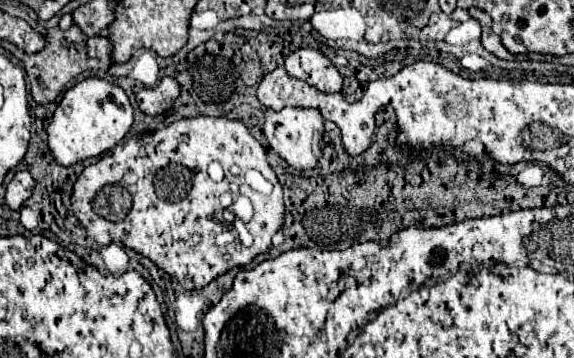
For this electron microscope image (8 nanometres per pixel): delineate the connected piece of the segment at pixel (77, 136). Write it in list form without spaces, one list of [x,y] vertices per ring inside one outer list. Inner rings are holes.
[[[85,78],[69,88],[47,126],[47,146],[59,166],[71,166],[111,150],[133,124],[133,106],[123,88],[101,78]]]

